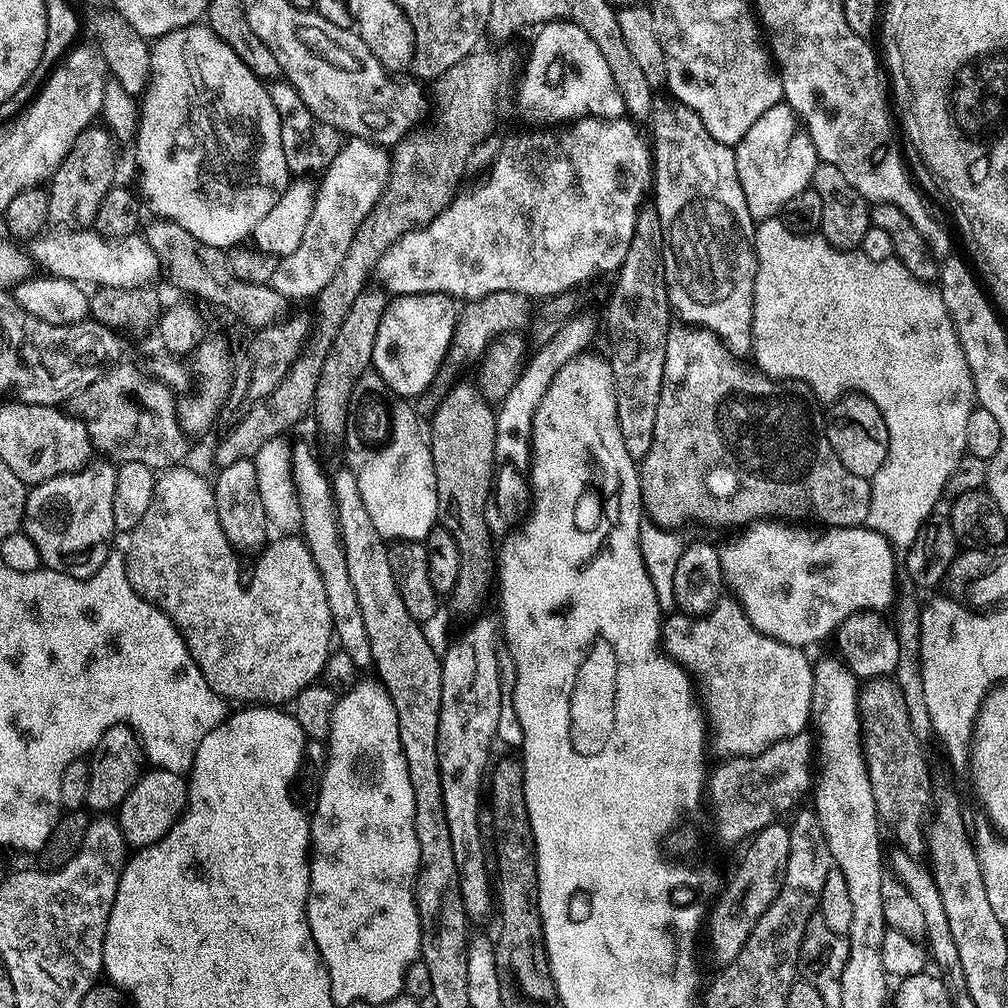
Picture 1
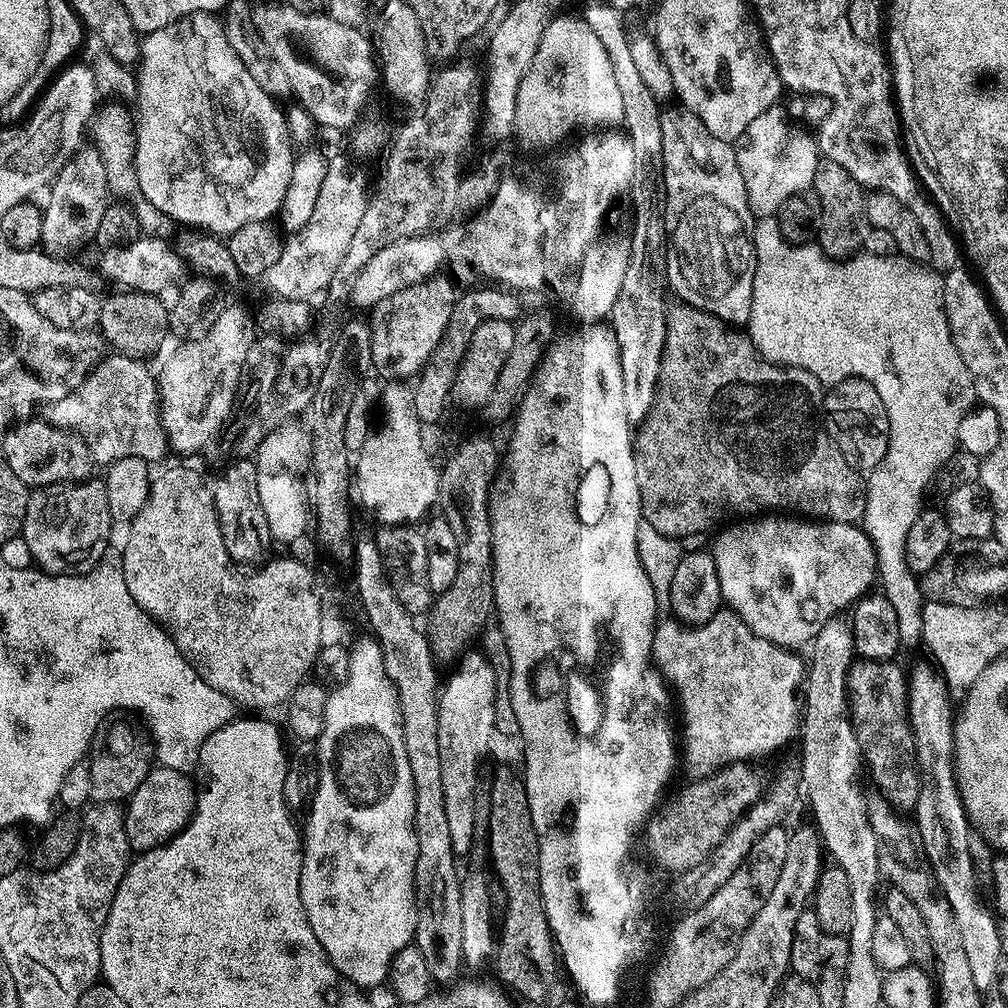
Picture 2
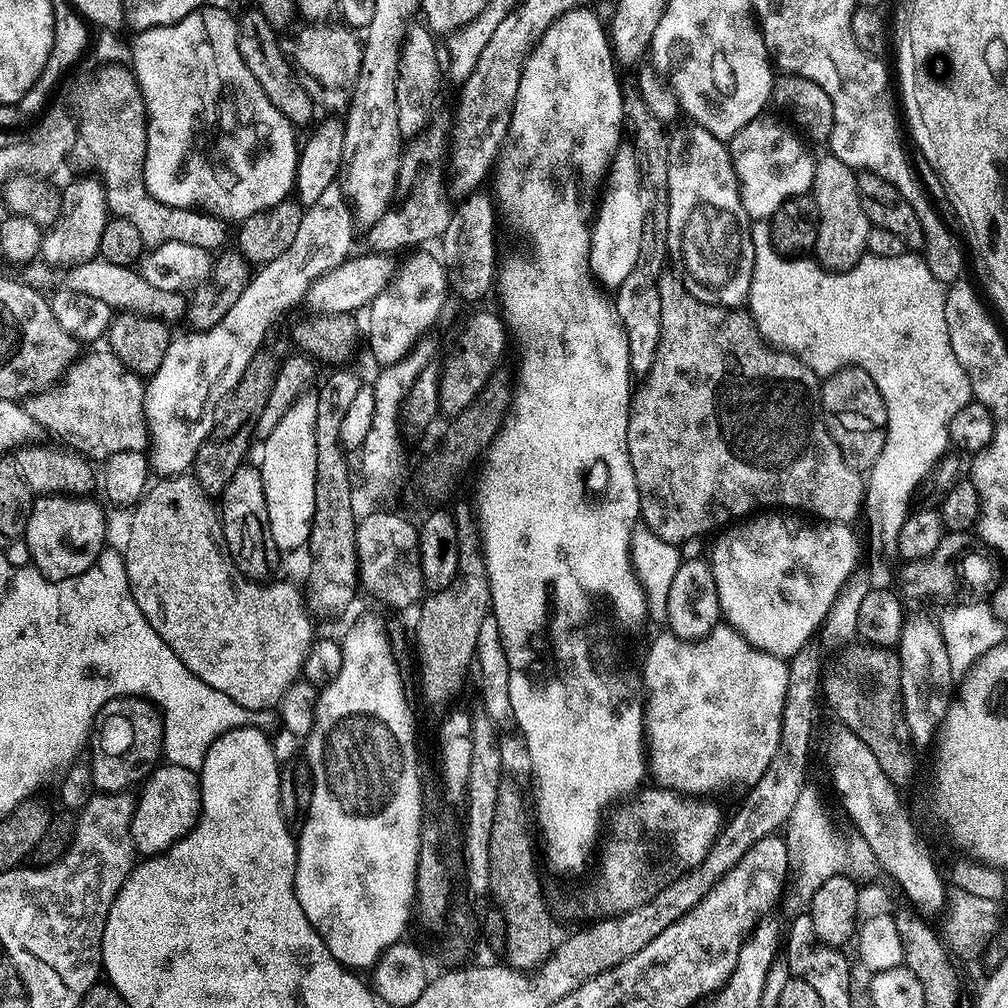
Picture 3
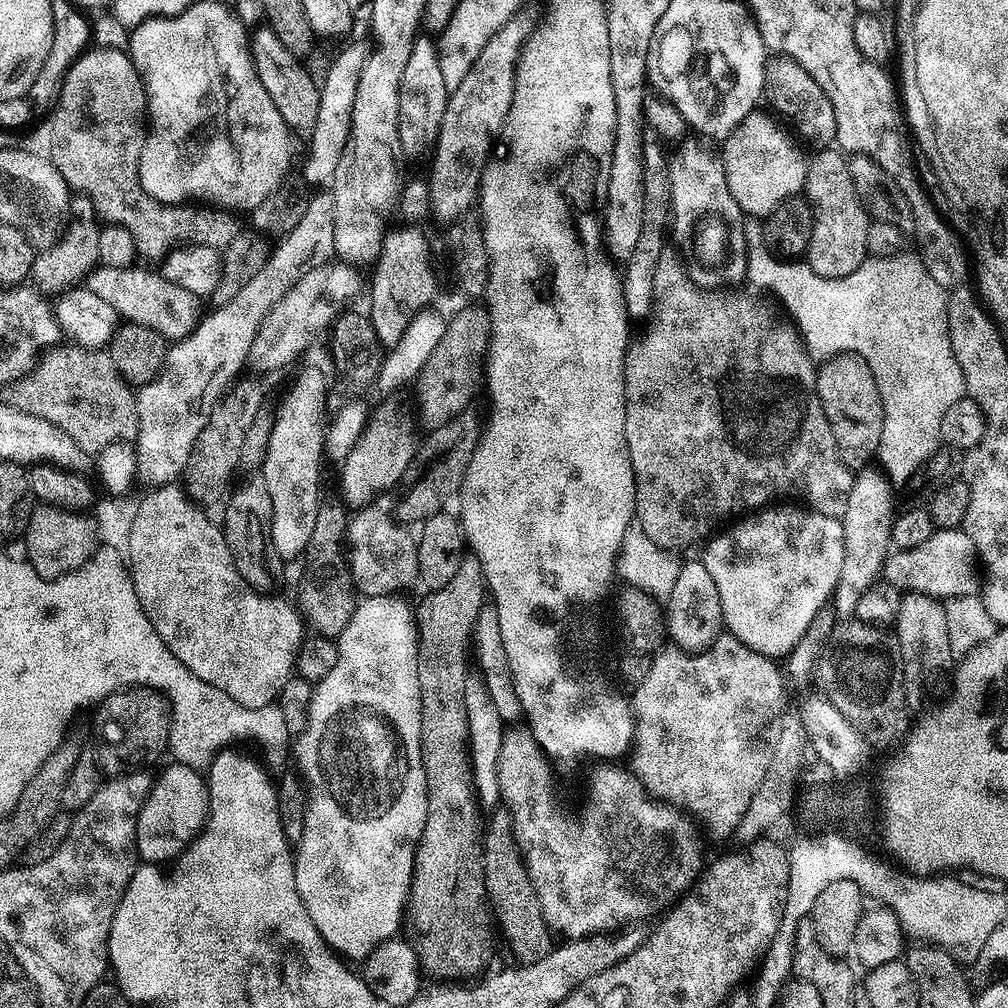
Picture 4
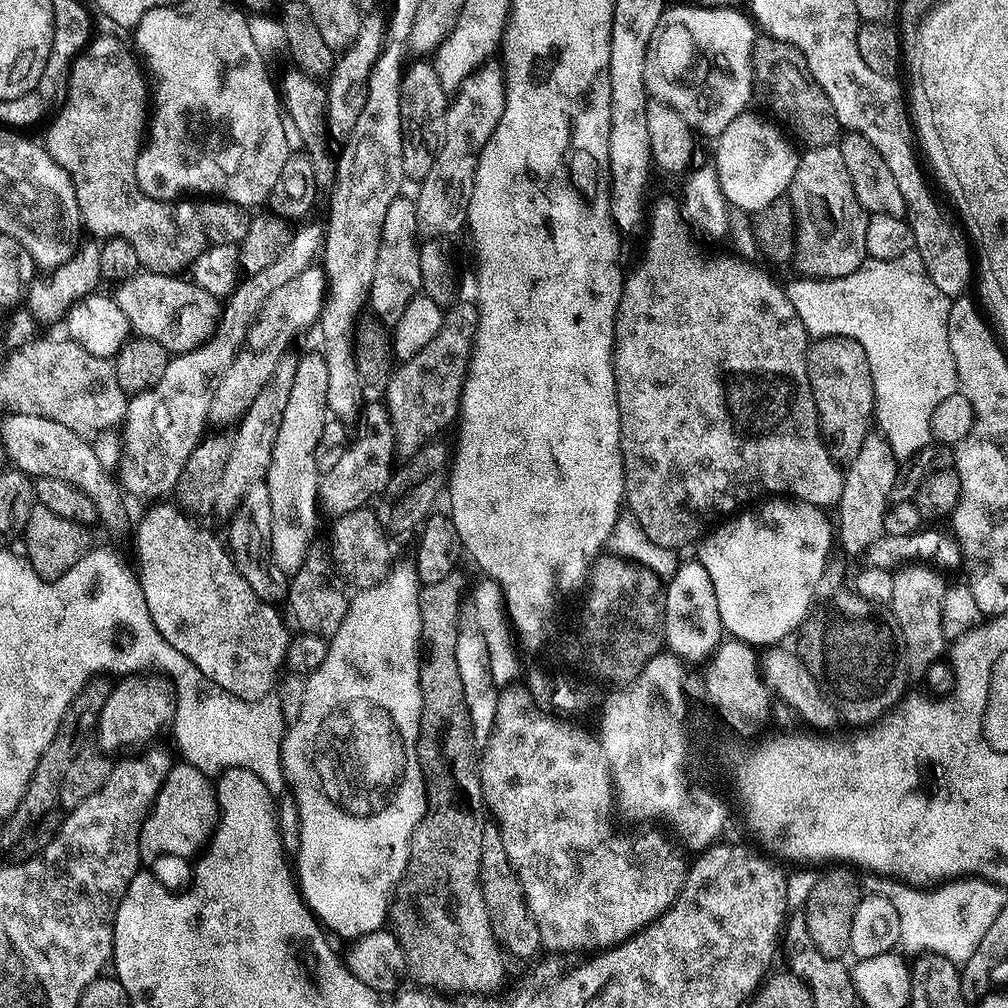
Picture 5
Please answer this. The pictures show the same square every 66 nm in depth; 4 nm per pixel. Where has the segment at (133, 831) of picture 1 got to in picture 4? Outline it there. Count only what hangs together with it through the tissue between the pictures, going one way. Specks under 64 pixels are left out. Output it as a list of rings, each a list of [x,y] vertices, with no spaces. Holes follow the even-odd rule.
[[[169,763],[169,768],[160,777],[151,781],[144,804],[136,816],[136,855],[149,864],[171,861],[191,844],[195,836],[200,835],[205,820],[208,819],[208,785],[205,777],[197,769],[185,764]]]

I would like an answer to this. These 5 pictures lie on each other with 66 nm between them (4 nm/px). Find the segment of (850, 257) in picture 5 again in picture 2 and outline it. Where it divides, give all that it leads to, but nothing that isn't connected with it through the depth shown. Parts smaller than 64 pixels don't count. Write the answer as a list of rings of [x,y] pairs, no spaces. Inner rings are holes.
[[[821,159],[812,179],[815,203],[818,205],[818,243],[824,255],[829,258],[848,258],[859,253],[864,247],[864,239],[870,227],[866,218],[866,192],[860,183],[838,162]]]

